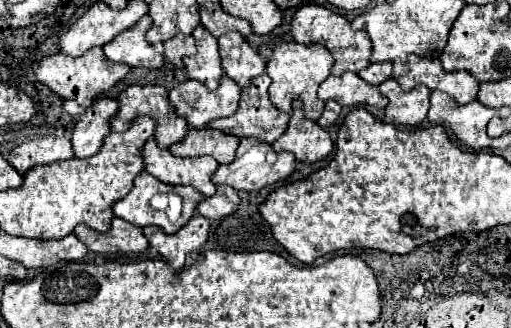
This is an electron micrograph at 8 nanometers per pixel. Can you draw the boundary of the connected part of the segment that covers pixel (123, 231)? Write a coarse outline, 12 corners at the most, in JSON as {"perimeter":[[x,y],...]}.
{"perimeter":[[119,217],[99,233],[77,225],[75,235],[95,253],[141,253],[143,229]]}

